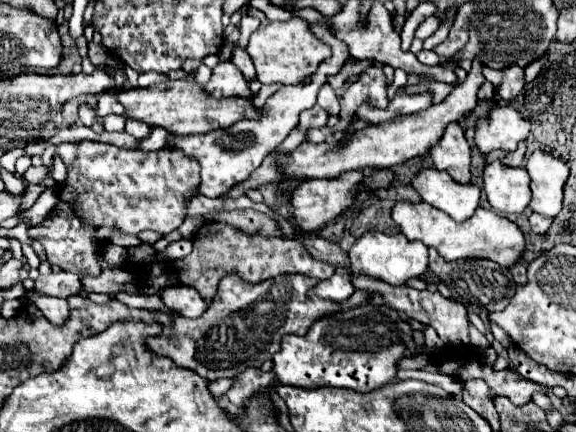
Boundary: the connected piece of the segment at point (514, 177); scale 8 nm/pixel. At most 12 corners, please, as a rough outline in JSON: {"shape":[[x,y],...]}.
{"shape":[[485,167],[495,211],[523,213],[531,201],[525,167]]}

